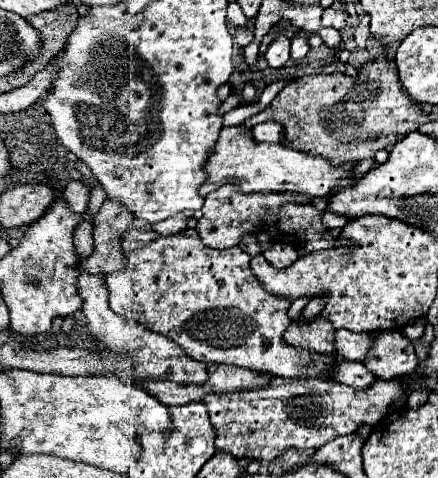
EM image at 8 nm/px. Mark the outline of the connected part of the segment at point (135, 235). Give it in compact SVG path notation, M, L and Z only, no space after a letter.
M131 228L125 238L123 238L123 250L135 250L139 246L143 246L143 242L149 242L153 238L157 238L159 234L155 234L153 230L143 230L143 228Z

